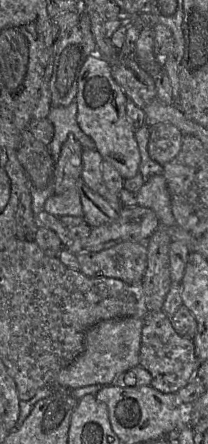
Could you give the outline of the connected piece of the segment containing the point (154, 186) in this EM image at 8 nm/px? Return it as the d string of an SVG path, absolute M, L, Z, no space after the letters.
M162 174L148 179L135 196L137 206L153 210L162 226L167 228L176 226L171 209L170 194Z

